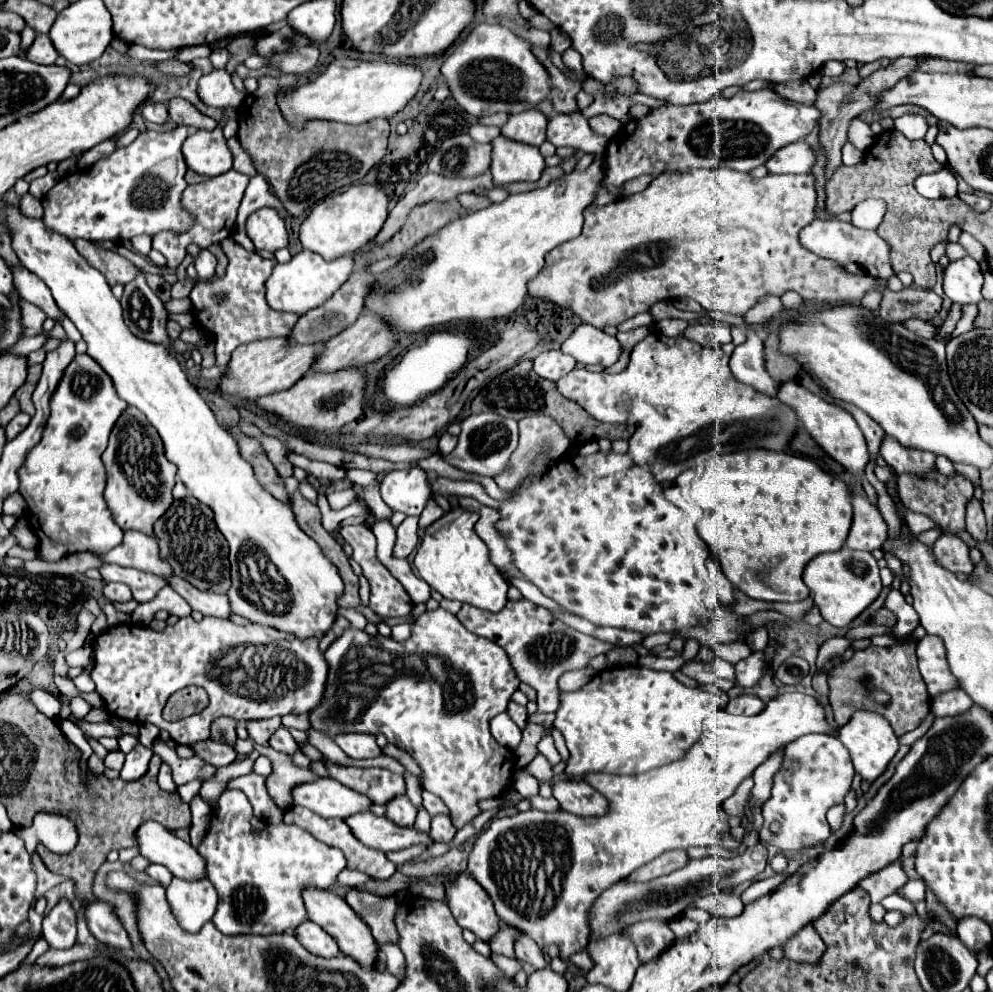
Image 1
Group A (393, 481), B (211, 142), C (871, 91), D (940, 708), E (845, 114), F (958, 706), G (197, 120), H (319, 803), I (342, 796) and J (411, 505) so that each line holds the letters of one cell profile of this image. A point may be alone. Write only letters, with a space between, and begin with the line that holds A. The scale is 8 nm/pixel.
A J
B
C E
D F
G
H I

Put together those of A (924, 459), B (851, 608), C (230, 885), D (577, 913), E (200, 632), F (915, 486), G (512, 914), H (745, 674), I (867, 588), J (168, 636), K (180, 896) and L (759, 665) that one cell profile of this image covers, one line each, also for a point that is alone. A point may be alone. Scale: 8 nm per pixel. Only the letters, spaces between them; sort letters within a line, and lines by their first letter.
A
B I
C
D G
E J
F
H L
K

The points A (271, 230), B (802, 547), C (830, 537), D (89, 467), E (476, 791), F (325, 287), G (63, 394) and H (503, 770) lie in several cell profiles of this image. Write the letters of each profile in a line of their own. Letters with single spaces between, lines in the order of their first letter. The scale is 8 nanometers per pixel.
A
B C
D G
E H
F

